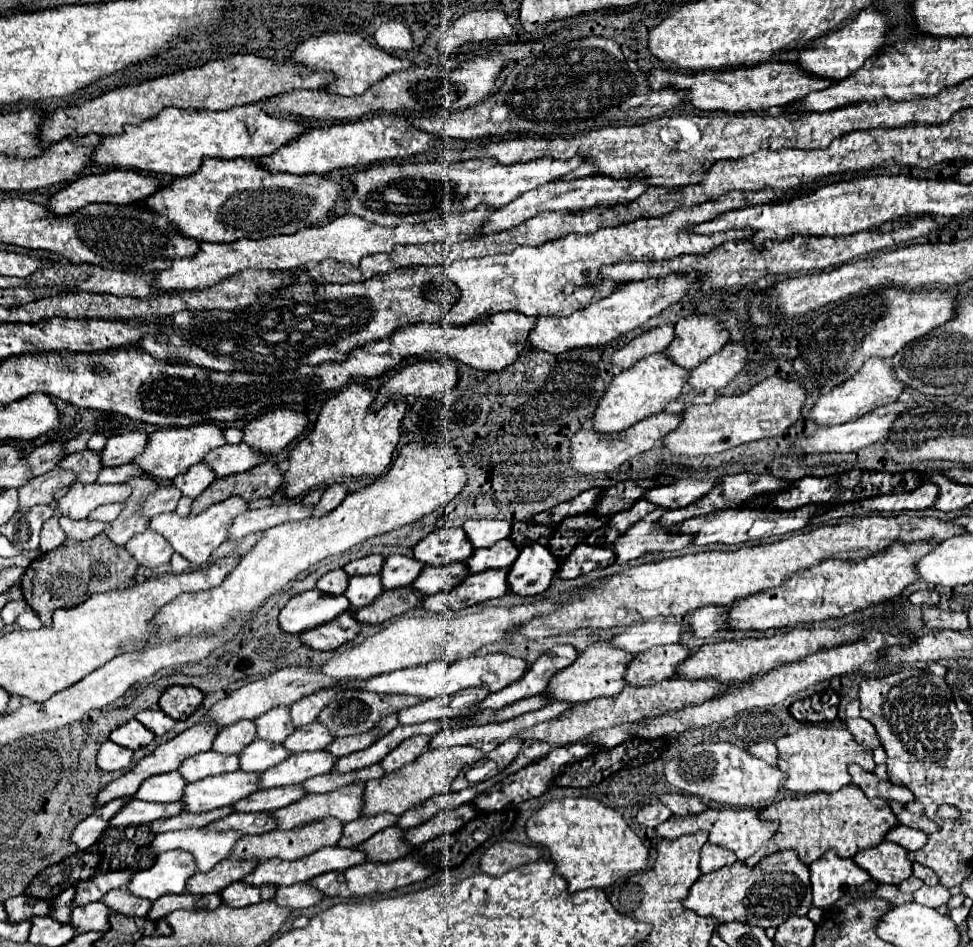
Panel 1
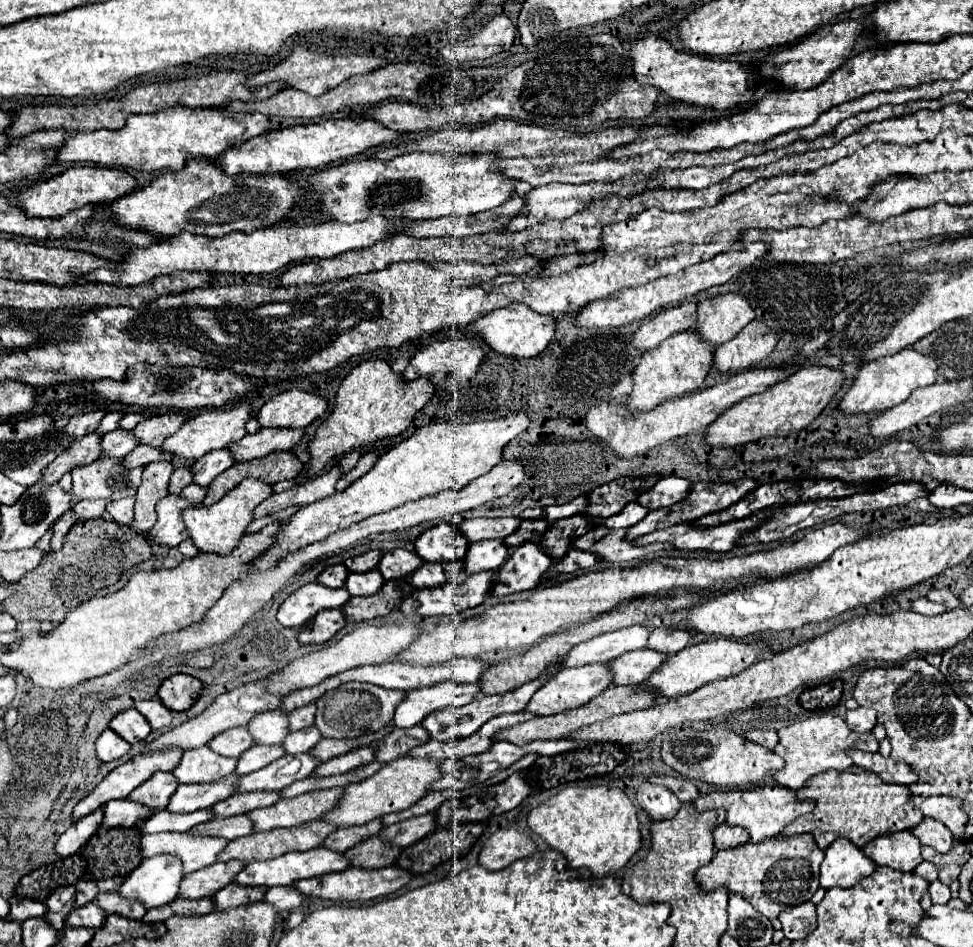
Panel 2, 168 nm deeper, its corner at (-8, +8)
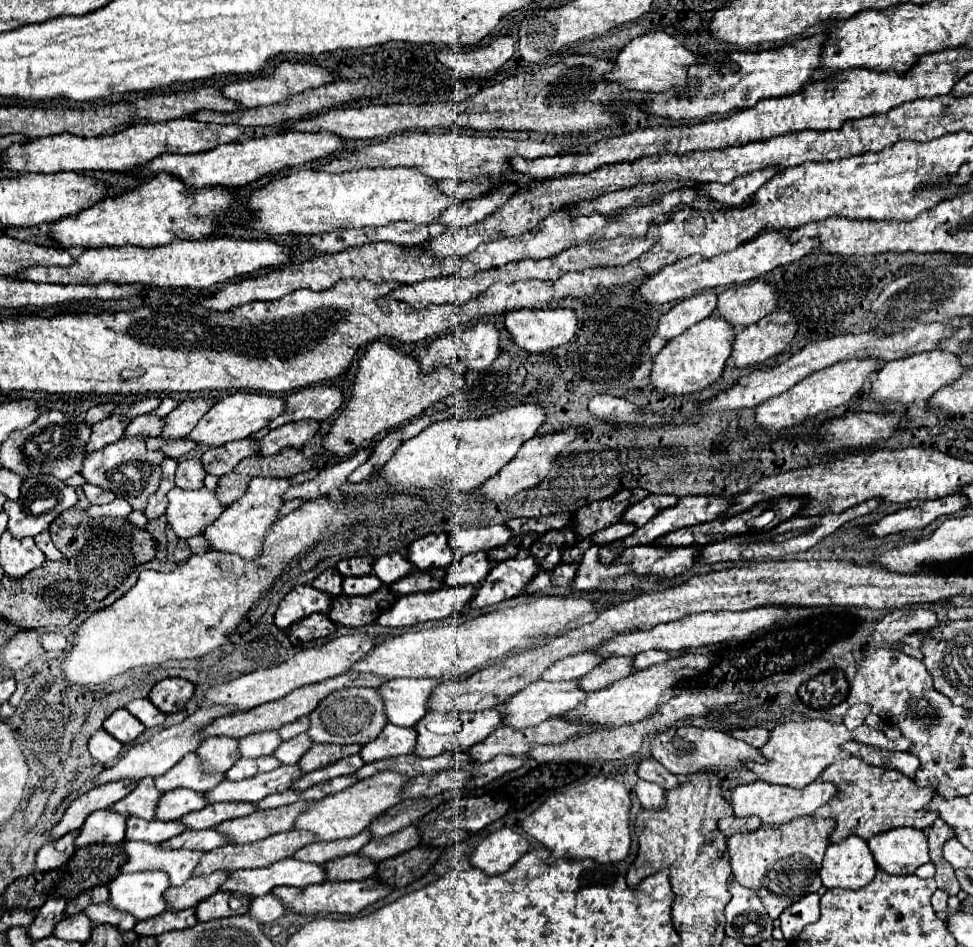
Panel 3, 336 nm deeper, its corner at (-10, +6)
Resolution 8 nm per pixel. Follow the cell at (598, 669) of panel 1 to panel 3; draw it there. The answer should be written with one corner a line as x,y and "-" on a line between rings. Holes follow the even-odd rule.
571,679
571,681
535,681
529,687
525,687
523,691
515,693
505,707
501,707
503,713
503,721
509,727
515,729
525,729
525,727
533,727
543,723
549,717
559,717
565,715
567,711
571,711
573,707
577,707
579,703
583,703
583,699
587,699
587,695
591,695
591,691
583,691
583,687
579,687
579,679

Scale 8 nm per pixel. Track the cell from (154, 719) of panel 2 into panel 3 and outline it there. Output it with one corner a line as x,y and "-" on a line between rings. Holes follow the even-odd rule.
135,699
131,703
125,705
129,713
133,713
145,727
157,727
163,725
165,721
165,713
159,711
149,699

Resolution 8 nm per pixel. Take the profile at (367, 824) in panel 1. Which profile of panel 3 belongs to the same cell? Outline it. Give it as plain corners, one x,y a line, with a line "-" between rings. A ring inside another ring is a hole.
363,831
355,837
349,839
339,839
339,841
317,841
311,845
305,845
303,849
299,849
293,857
301,859
301,861
311,861
311,863
327,863
331,859
343,857
343,855
351,855
351,853
359,853
363,845
367,845
371,841
371,831

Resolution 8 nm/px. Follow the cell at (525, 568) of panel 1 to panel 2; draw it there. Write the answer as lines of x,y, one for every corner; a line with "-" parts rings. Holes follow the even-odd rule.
523,543
511,551
509,559
493,577
491,595
511,595
527,591
539,585
541,575
551,567
553,559
541,553
541,547
535,543

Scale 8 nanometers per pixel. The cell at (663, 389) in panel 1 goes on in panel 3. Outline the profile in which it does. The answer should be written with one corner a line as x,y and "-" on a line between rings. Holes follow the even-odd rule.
707,317
701,323
689,327
679,337
667,341
667,345
653,357
651,385
657,391
667,391
671,395
691,395
715,383
725,367
725,361
731,353
731,341
735,329
721,317

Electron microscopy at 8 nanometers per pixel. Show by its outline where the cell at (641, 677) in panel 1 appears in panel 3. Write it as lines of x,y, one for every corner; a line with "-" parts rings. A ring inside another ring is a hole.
611,657
607,661
603,661
599,667
595,667
591,673
581,677
579,683
587,691
599,691
599,689
611,685
613,681
625,679
627,675
633,675
633,673
635,673
633,657

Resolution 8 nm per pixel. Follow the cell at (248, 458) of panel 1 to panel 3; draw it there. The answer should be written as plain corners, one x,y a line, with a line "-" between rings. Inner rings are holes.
295,421
271,429
263,439
257,441
259,445
257,455
275,455
279,449
285,447
301,449
303,443
307,443
317,433
317,429
319,429
317,421

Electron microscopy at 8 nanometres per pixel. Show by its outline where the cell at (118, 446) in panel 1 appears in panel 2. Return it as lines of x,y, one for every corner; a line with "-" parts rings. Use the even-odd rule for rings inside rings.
161,413
153,415
145,421
141,421
133,433
139,437
139,443
151,445
151,447
161,447
167,437
171,437
185,421
189,415
185,413

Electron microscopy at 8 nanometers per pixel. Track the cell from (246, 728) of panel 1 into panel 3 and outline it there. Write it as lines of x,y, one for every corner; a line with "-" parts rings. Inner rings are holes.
223,735
219,739
205,739
205,743
201,743
201,747
197,749
197,755
205,759
207,767
215,773
225,773
241,757
239,741
223,739

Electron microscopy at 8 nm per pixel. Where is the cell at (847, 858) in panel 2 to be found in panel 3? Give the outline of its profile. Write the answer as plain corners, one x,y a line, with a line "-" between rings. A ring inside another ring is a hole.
849,835
841,843
827,847
821,881
827,889
861,889
873,881
877,865
867,847
867,841

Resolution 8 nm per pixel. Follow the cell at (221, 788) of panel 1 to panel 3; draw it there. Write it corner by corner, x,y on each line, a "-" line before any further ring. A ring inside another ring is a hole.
175,789
175,791
163,793
163,797
159,799
157,819
177,821
191,811
203,809
205,805
207,805
207,799
203,799
203,793
187,791
187,789

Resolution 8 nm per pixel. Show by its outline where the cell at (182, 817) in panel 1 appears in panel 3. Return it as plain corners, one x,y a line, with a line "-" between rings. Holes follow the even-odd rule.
139,817
127,819
127,841
147,841
147,843
163,843
179,833
183,833
187,827
181,821
145,821

